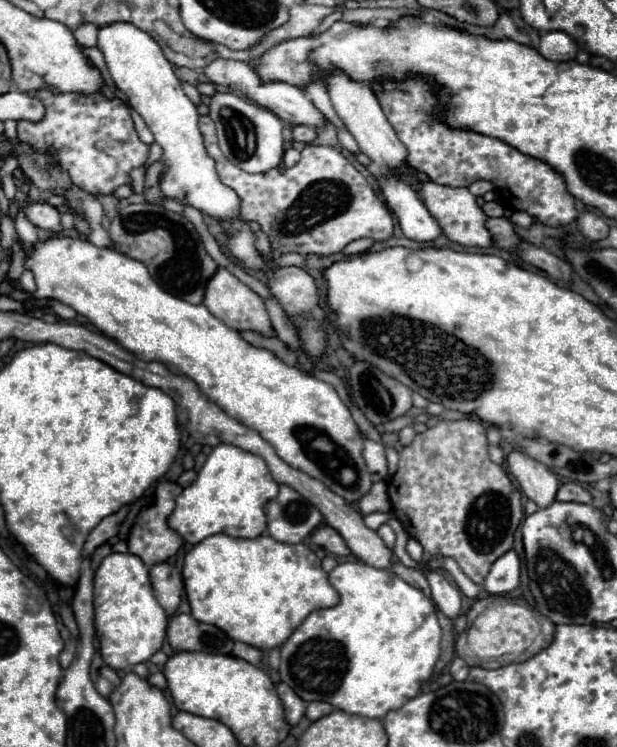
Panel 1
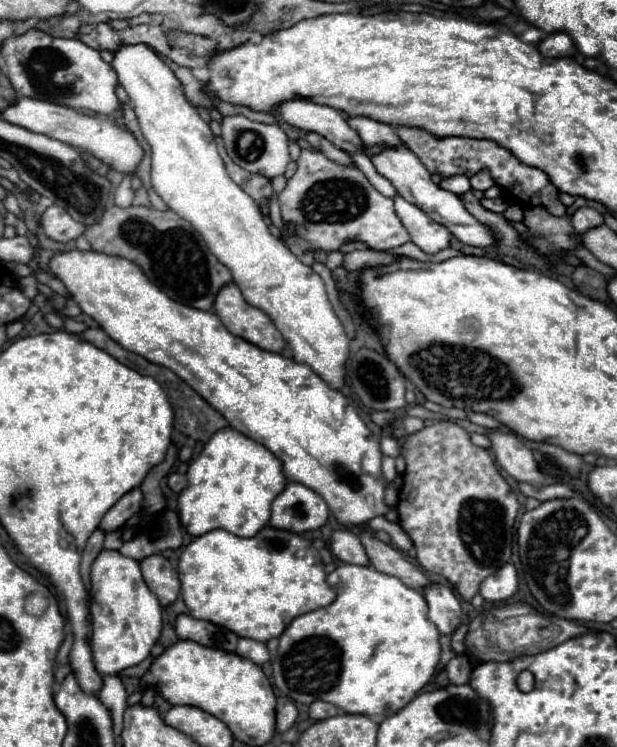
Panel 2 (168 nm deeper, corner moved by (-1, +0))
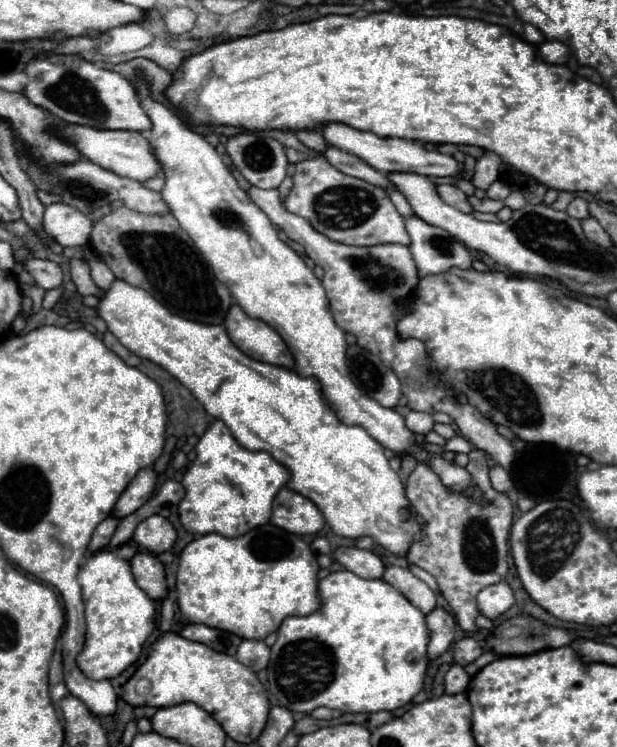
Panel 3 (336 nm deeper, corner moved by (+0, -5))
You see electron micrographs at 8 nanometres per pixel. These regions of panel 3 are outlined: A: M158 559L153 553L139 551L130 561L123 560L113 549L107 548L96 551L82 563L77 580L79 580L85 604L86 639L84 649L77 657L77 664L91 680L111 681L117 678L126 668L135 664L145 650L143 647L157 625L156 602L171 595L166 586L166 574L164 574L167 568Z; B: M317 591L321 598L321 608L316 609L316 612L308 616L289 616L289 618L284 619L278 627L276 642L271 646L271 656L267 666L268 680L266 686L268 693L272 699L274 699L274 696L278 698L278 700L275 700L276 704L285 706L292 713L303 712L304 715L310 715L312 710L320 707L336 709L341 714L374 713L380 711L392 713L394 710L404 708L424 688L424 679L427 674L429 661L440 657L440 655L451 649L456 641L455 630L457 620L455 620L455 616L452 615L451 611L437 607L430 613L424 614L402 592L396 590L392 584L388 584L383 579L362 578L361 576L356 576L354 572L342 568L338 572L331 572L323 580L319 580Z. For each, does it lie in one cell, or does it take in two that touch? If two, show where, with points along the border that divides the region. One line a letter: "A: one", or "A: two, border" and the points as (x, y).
A: two, border (130, 561), (131, 574), (135, 583), (155, 602)
B: two, border (425, 614), (425, 623), (428, 630), (426, 650), (430, 659)

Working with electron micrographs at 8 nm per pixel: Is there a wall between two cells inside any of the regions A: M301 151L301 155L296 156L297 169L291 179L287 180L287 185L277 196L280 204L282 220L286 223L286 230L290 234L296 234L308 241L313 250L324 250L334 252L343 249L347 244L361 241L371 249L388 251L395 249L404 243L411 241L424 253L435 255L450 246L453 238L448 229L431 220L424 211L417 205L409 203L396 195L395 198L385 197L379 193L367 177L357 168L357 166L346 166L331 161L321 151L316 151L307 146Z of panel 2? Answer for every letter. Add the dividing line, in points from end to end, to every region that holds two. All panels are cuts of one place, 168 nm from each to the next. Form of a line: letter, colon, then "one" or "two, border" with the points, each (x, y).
A: two, border (394, 198), (394, 211), (409, 237)

